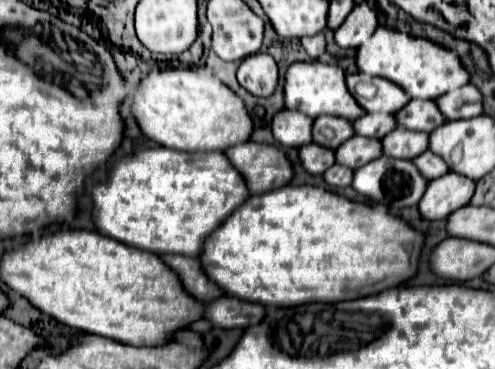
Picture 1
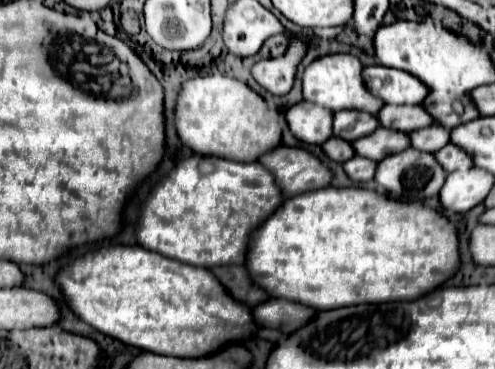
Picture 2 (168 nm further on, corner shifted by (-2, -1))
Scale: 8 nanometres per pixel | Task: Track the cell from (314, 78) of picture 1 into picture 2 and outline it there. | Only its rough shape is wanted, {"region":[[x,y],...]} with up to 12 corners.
{"region":[[350,53],[312,61],[306,101],[332,111],[378,113],[384,103],[364,85]]}

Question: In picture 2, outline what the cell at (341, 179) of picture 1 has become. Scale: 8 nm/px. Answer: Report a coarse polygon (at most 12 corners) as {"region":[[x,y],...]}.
{"region":[[360,155],[344,163],[352,181],[370,181],[376,163]]}

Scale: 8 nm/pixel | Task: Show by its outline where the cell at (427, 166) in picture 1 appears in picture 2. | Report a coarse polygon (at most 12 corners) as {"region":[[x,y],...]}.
{"region":[[454,143],[436,151],[440,161],[448,173],[474,165],[472,155],[462,151],[462,147]]}

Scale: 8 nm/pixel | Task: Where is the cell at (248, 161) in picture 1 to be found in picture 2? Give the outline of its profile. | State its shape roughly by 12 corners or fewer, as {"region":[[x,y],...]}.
{"region":[[280,145],[260,163],[286,197],[330,187],[334,173],[302,147]]}

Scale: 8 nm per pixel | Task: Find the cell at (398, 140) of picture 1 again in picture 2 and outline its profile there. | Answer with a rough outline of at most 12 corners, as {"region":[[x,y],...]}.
{"region":[[442,125],[410,133],[412,147],[436,153],[450,141]]}

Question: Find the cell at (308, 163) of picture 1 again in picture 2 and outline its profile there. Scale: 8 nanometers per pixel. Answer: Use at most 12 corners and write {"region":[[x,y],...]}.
{"region":[[330,137],[322,147],[330,159],[342,161],[356,155],[352,143]]}

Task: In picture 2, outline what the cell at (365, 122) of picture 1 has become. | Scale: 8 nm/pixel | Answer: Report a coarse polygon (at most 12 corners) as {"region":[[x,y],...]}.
{"region":[[384,105],[382,127],[408,133],[434,125],[422,105]]}

